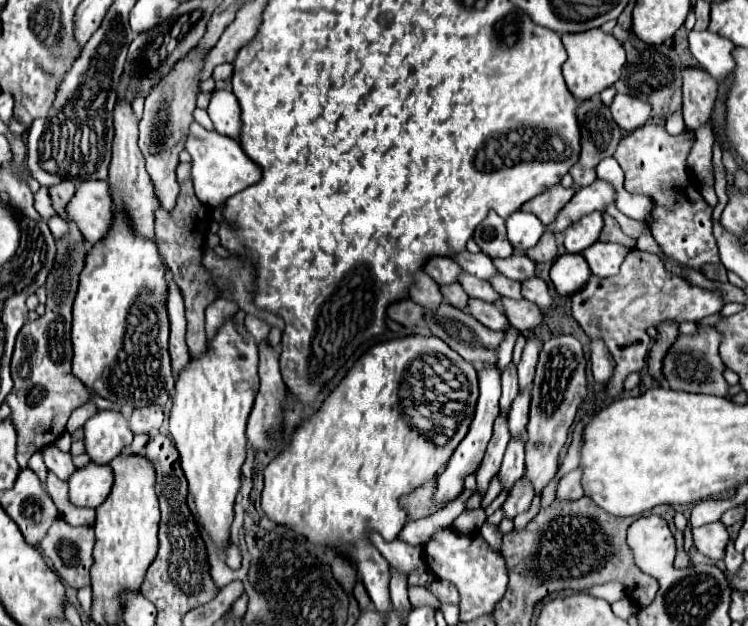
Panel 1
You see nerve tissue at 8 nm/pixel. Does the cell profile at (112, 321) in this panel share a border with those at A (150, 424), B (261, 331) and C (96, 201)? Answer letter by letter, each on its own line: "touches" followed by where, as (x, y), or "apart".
A: touches (149, 405)
B: apart
C: touches (108, 231)

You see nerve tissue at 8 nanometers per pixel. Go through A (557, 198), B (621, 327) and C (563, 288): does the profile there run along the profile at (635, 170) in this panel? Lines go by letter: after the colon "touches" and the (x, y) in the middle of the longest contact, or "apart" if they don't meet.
A: apart
B: touches (670, 272)
C: apart

